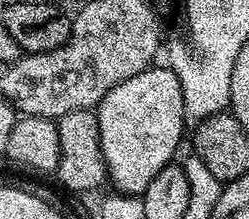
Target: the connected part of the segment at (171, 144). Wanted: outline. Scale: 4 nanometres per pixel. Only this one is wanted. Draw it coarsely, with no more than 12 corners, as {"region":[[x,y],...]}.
{"region":[[169,67],[98,106],[109,184],[141,195],[187,128]]}

